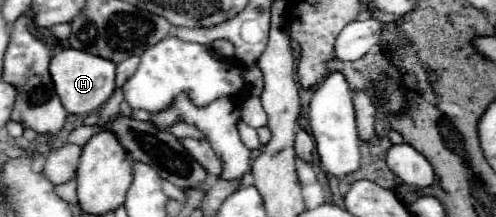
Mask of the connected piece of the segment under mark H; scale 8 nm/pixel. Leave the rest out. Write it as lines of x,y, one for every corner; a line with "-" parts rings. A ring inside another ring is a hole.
58,48
50,62
50,76
62,106
70,114
92,114
116,90
116,64
94,54
86,54
84,50

